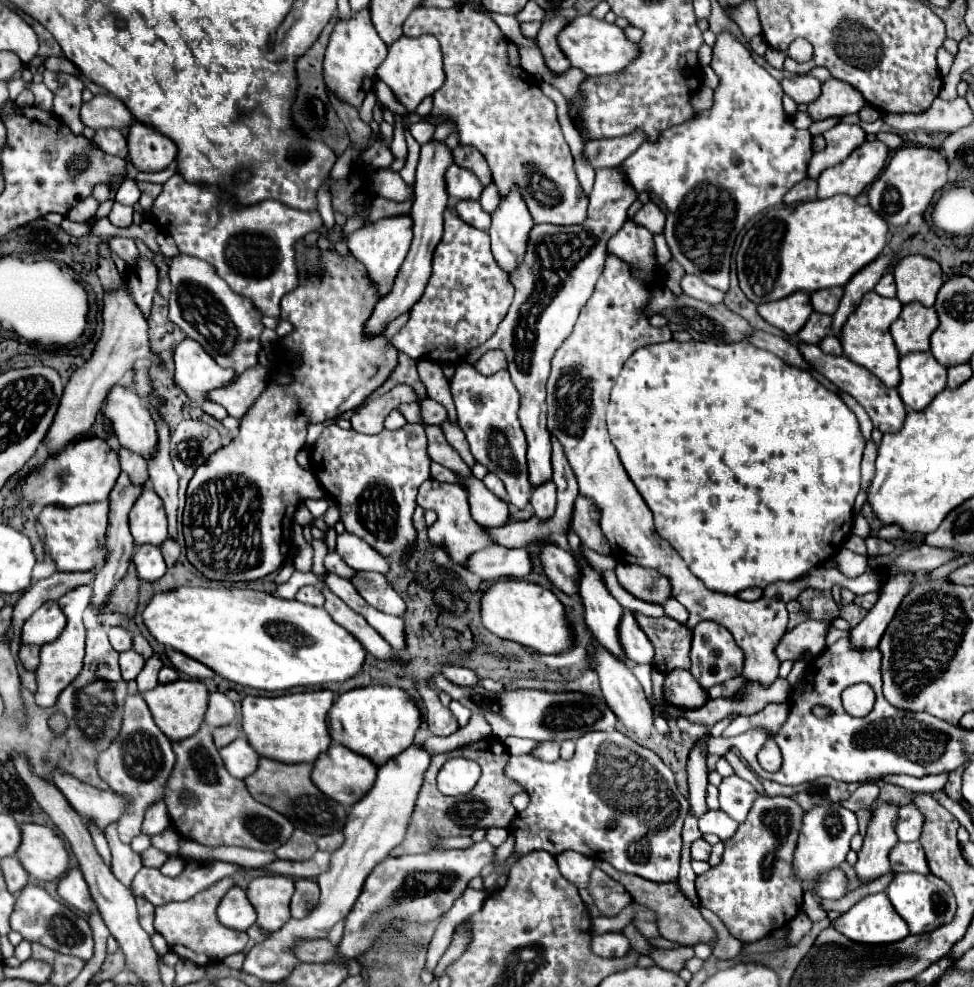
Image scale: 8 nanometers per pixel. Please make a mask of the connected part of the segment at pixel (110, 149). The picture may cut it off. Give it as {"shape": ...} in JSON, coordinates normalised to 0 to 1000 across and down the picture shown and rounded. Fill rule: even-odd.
{"shape":[[[100,132],[95,144],[110,156],[116,156],[116,158],[122,158],[122,160],[128,160],[130,158],[130,144],[128,144],[128,138],[122,134],[122,132]]]}

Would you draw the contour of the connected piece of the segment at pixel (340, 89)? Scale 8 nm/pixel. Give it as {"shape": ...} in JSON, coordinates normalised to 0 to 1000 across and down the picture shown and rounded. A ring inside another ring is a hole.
{"shape":[[[375,8],[375,12],[362,12],[360,18],[348,20],[344,24],[344,30],[340,32],[332,63],[336,89],[346,93],[348,99],[356,101],[364,109],[371,109],[377,93],[383,87],[385,71],[395,61],[395,57],[397,57],[397,45],[387,36],[387,32],[383,32],[383,24],[379,20],[379,8]]]}

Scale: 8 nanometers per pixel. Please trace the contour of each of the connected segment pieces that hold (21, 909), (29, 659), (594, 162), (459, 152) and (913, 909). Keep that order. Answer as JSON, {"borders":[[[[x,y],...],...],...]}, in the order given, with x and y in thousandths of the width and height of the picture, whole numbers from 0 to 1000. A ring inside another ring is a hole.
{"borders":[[[[28,896],[22,902],[22,908],[15,914],[15,922],[11,926],[11,940],[20,944],[26,952],[40,954],[63,967],[73,967],[83,973],[91,973],[95,969],[95,948],[89,932],[63,914],[54,912],[44,900],[36,896]]],[[[22,655],[20,669],[26,679],[36,681],[36,677],[40,675],[40,657],[38,655]]],[[[648,134],[646,138],[633,138],[625,142],[605,142],[601,146],[601,158],[611,172],[627,170],[646,160],[660,144],[662,138],[658,138],[658,134]]],[[[469,148],[465,152],[465,162],[469,168],[479,170],[484,174],[488,174],[488,178],[496,184],[496,188],[500,188],[504,184],[502,178],[502,168],[498,166],[498,160],[494,158],[494,154],[490,154],[490,150],[477,150],[477,148]]],[[[939,883],[919,886],[917,894],[911,900],[911,908],[913,908],[915,916],[919,918],[921,926],[931,934],[935,946],[958,944],[958,942],[974,936],[983,922],[983,914],[980,914],[980,908],[978,908],[974,896],[958,886],[952,886],[952,888],[939,886]]]]}

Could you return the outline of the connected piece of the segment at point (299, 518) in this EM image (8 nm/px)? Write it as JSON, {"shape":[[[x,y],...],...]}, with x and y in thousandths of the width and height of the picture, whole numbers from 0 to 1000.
{"shape":[[[311,509],[306,513],[302,521],[301,528],[303,530],[308,531],[309,533],[312,533],[314,531],[318,531],[321,529],[321,523]]]}

